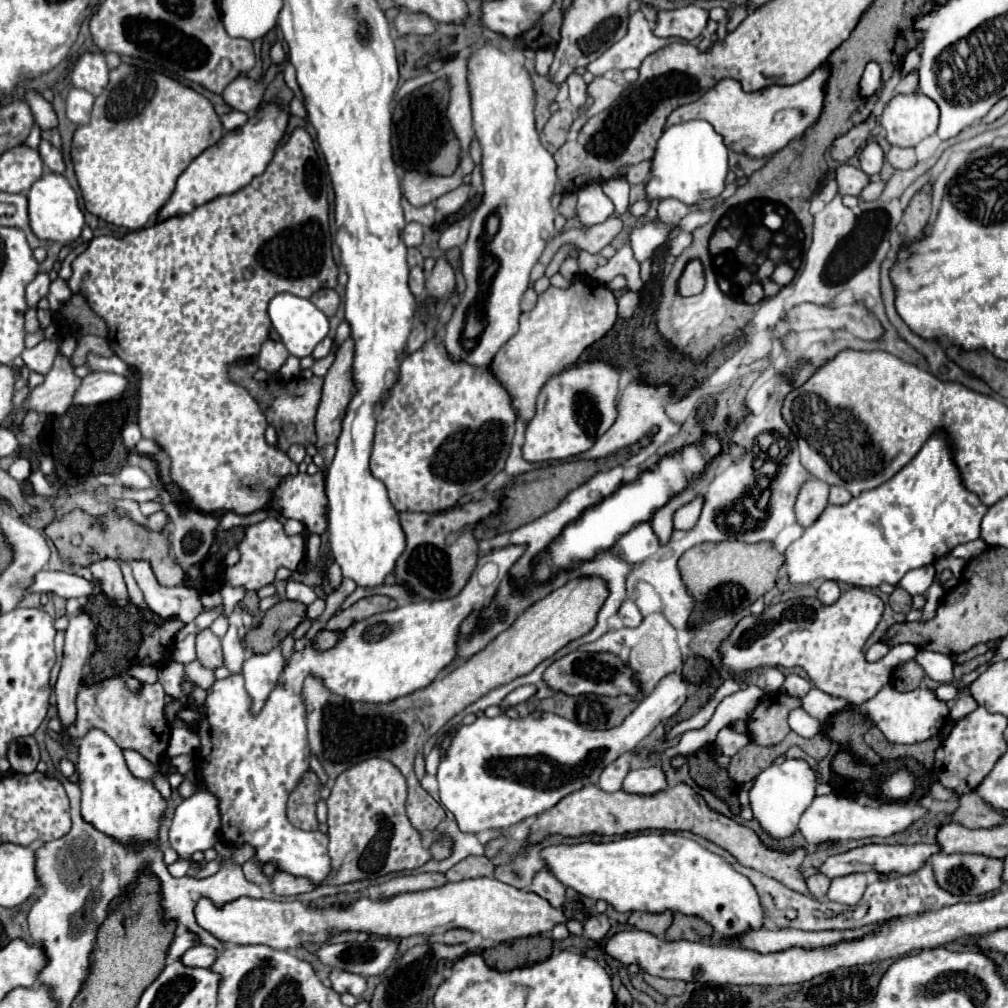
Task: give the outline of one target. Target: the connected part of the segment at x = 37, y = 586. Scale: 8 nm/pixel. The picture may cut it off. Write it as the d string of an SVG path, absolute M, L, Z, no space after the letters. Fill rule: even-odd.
M42 570L36 574L36 582L30 592L54 592L62 598L78 598L86 600L92 594L100 592L100 584L96 580L86 580L68 572L52 572Z

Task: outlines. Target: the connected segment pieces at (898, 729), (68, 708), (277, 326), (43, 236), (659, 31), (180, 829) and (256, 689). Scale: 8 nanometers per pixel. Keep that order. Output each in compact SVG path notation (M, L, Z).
M890 684L884 686L872 700L864 702L862 706L856 706L864 716L868 716L880 730L882 734L894 742L894 744L914 744L914 742L924 742L938 734L942 728L944 720L948 718L950 710L948 704L940 698L936 698L932 688L916 688L912 692L896 692Z
M82 610L70 618L70 626L66 628L66 646L62 668L54 686L58 718L62 720L62 728L68 730L72 720L76 720L76 696L82 686L82 668L90 656L90 640L92 640L94 622Z
M294 294L274 296L274 300L268 306L268 314L270 314L274 330L282 338L282 344L296 358L310 356L312 350L320 344L320 340L324 340L324 336L328 336L328 330L330 330L328 318L324 316L324 312L320 312L308 298L300 298L300 296L294 296Z
M46 172L28 192L28 214L30 214L30 228L40 240L56 240L60 244L72 244L80 238L84 228L84 212L78 202L78 194L72 188L65 176Z
M694 4L676 10L664 10L658 14L658 24L654 34L660 38L676 36L682 40L694 40L700 36L708 22L708 12Z
M198 792L186 798L170 824L170 846L178 852L180 860L188 860L194 852L212 848L220 828L220 808L212 792Z
M274 648L266 654L250 654L244 664L242 664L242 676L244 676L244 684L246 684L246 692L252 700L250 712L258 714L272 688L276 688L280 672L284 670L284 658L280 648Z

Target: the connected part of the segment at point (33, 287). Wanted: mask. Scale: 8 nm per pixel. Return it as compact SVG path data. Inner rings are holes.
M38 274L38 276L26 286L26 302L28 302L30 308L36 308L38 300L48 294L48 286L50 286L48 274Z

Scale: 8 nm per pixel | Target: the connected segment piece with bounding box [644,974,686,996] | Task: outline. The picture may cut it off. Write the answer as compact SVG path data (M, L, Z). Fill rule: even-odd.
M644 974L644 980L664 996L678 996L686 988L686 982L682 980L666 980L666 978L656 978L652 974Z

